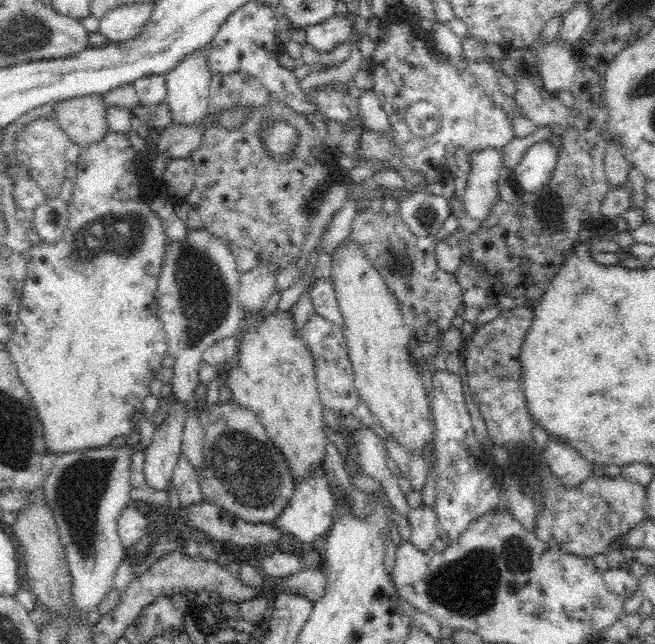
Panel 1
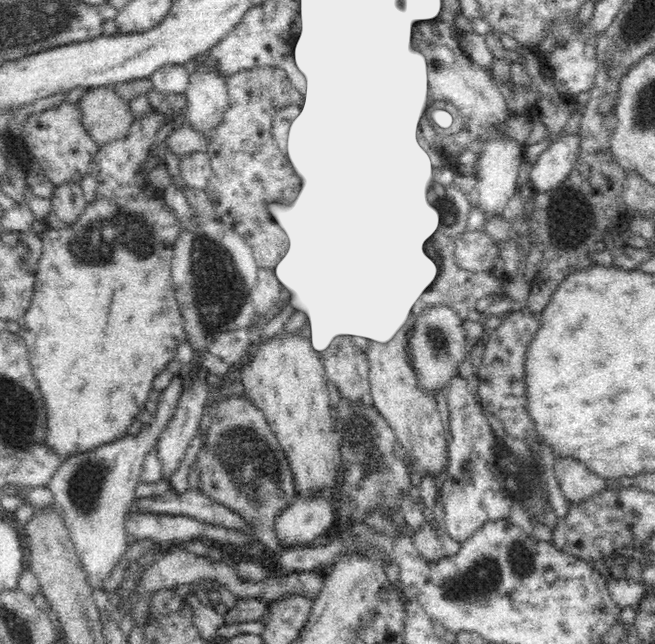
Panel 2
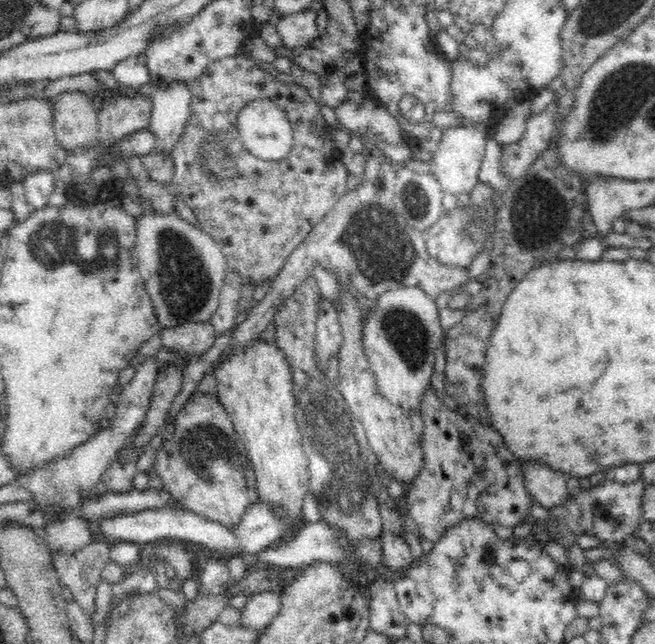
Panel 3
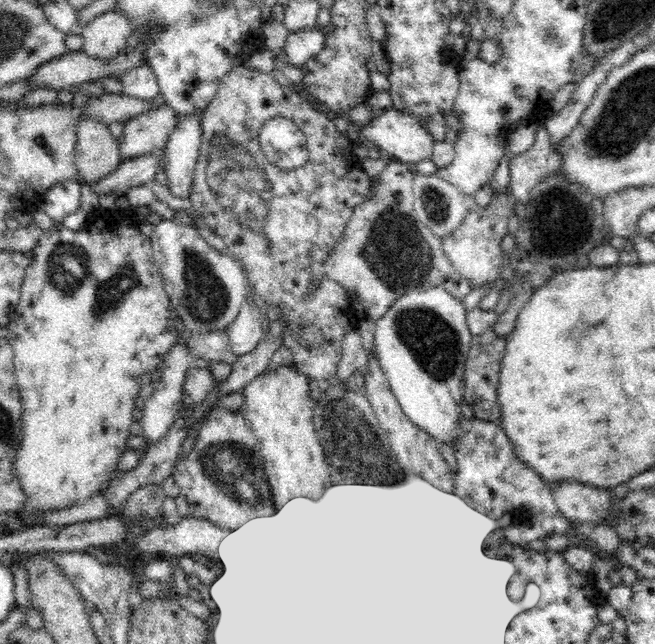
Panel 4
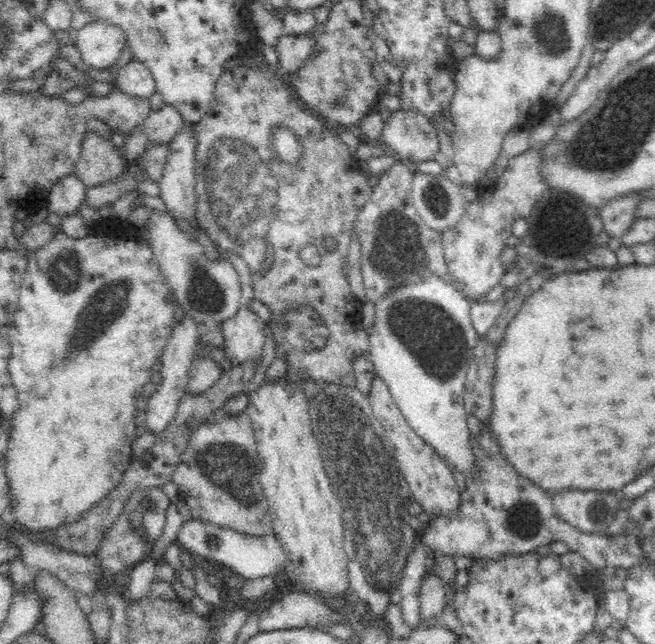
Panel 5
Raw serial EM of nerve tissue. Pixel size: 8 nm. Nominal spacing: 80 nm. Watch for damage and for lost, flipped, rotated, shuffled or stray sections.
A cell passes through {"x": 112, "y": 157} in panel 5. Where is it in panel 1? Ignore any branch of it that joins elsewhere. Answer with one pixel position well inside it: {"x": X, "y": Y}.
{"x": 84, "y": 119}

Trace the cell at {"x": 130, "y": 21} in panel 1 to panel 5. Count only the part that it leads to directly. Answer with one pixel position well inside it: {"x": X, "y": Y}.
{"x": 100, "y": 45}

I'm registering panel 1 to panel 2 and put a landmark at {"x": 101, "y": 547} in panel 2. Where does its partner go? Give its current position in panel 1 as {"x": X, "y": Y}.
{"x": 95, "y": 558}

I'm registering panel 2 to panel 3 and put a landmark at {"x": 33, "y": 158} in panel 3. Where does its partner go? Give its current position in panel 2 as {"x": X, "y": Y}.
{"x": 68, "y": 163}

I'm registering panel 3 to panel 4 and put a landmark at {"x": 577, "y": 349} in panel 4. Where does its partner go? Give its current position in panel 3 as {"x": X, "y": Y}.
{"x": 556, "y": 344}

